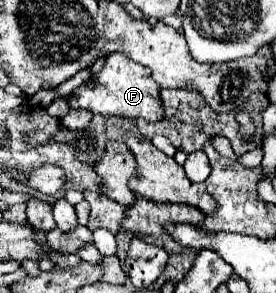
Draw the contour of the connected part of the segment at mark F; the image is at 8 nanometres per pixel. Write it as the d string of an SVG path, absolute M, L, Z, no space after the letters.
M109 53L105 63L99 71L93 71L89 79L73 89L73 93L65 95L65 101L73 109L87 109L99 115L117 115L125 119L145 119L145 121L159 121L161 101L159 101L159 85L151 77L151 69L137 65L125 53Z

